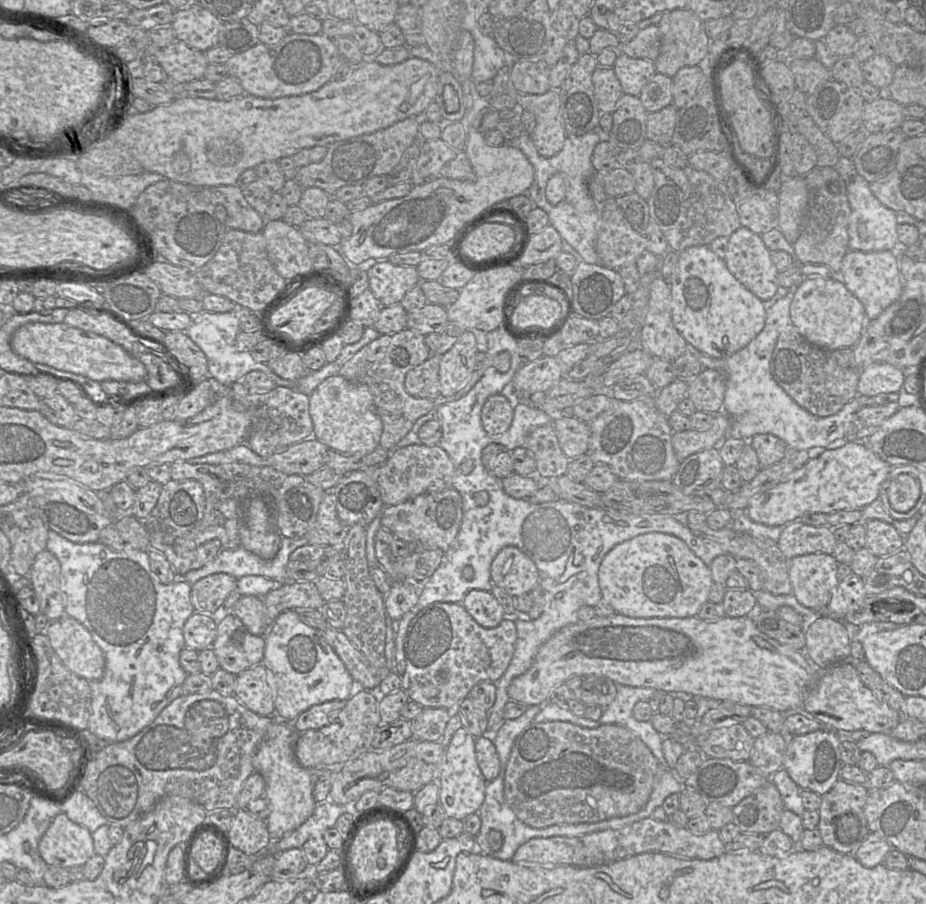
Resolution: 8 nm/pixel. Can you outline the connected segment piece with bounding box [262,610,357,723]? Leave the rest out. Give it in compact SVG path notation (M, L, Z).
M295 610L281 613L266 634L262 664L272 673L274 680L275 715L285 722L294 720L310 707L332 700L348 700L356 690L356 682L343 661L324 640L321 633L304 623Z

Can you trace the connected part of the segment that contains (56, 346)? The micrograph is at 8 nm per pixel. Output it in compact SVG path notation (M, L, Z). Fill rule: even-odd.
M63 322L24 324L13 333L10 345L17 355L33 363L45 364L58 370L80 374L98 382L105 380L142 382L146 380L147 376L144 364L122 346L104 336Z

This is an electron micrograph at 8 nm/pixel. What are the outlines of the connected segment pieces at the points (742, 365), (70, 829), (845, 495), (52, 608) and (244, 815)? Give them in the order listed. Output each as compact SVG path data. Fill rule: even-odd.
M799 285L789 288L786 296L777 300L766 310L763 330L744 348L728 358L713 358L701 353L687 342L686 352L695 356L706 369L713 369L724 375L726 392L722 412L732 421L728 437L744 439L749 443L758 434L771 434L783 440L787 447L808 450L813 447L827 447L837 439L843 439L853 415L861 408L897 402L900 392L876 396L858 394L840 411L828 417L819 417L800 407L774 380L770 363L777 340L782 331L792 323L790 305Z
M64 813L57 815L38 844L48 866L69 869L83 867L95 854L92 833L72 822Z
M847 442L844 446L826 450L820 456L809 459L801 468L796 469L785 480L769 490L754 496L746 509L748 517L767 526L785 526L798 521L806 514L830 514L843 510L862 510L879 497L882 483L886 480L892 466L878 457L865 442Z
M48 550L39 553L26 576L35 591L40 613L49 620L56 621L64 617L64 595L62 592L62 574L59 560Z
M246 809L231 811L234 811L234 817L227 832L231 846L248 855L265 852L272 843L266 820L255 817Z

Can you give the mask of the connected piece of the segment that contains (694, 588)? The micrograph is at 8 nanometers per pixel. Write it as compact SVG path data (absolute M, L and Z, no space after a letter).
M658 532L638 535L613 547L603 558L598 571L602 598L616 613L631 618L686 618L696 616L708 602L714 583L711 571L681 539Z

